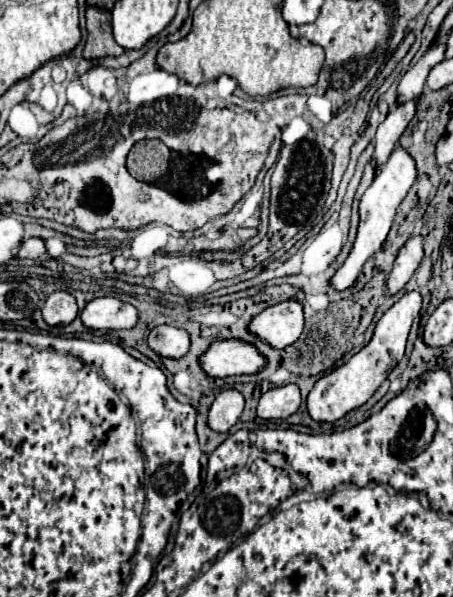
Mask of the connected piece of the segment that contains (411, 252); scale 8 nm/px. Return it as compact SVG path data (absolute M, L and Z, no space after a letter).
M412 236L398 252L394 268L386 280L386 292L398 294L406 286L406 282L414 276L420 260L422 260L422 238Z

